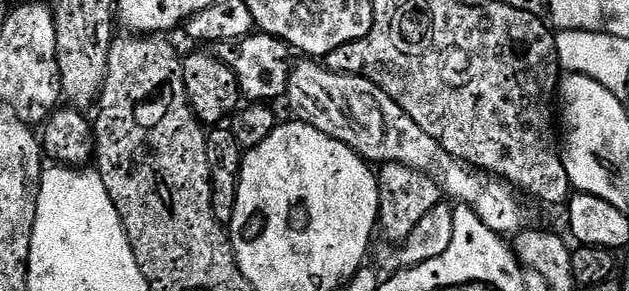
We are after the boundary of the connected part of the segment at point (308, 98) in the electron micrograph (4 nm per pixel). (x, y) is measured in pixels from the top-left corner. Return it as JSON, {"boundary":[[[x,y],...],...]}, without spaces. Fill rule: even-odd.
{"boundary":[[[319,60],[299,61],[294,63],[289,88],[285,95],[286,101],[291,101],[292,108],[299,113],[296,114],[298,121],[308,122],[313,128],[325,132],[325,136],[333,136],[333,140],[341,140],[341,144],[345,144],[350,150],[356,150],[368,163],[396,162],[402,166],[425,172],[439,183],[444,195],[448,199],[452,198],[452,200],[450,199],[452,203],[464,202],[471,209],[470,213],[479,218],[481,224],[485,224],[485,228],[489,228],[495,234],[514,236],[524,229],[523,206],[519,203],[520,195],[508,183],[504,182],[502,178],[476,172],[449,152],[445,152],[445,148],[441,148],[441,144],[437,144],[437,140],[433,140],[433,136],[429,136],[429,132],[425,132],[425,128],[421,128],[421,124],[417,124],[417,120],[410,118],[385,91],[377,88],[377,84],[352,74],[333,72]]]}

